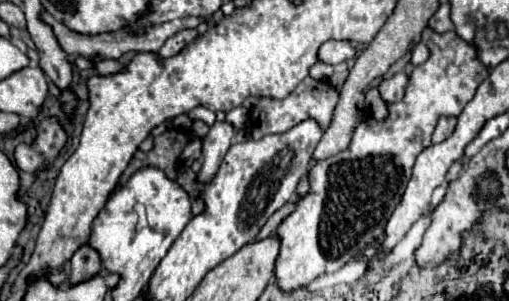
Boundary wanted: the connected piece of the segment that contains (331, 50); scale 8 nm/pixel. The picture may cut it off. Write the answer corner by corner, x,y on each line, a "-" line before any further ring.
327,40
321,44
317,52
317,60
325,64
339,64
351,60
355,56
355,48
345,40

